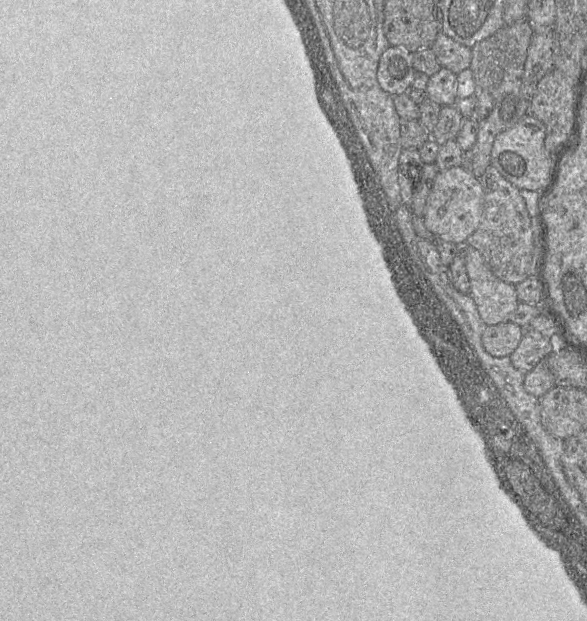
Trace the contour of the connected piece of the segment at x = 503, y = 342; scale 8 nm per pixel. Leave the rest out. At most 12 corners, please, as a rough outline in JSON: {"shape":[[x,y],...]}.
{"shape":[[513,322],[487,326],[482,343],[494,357],[510,356],[524,330]]}

